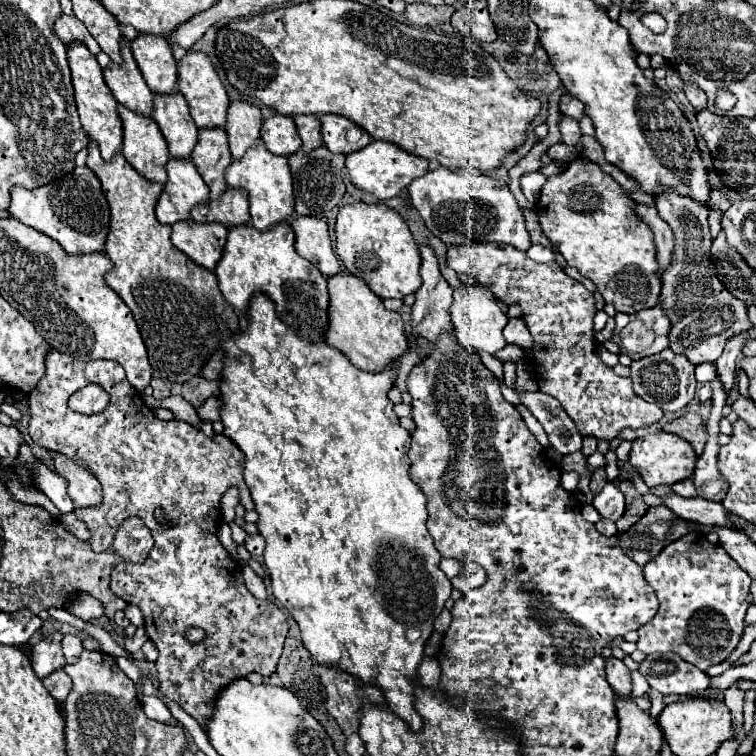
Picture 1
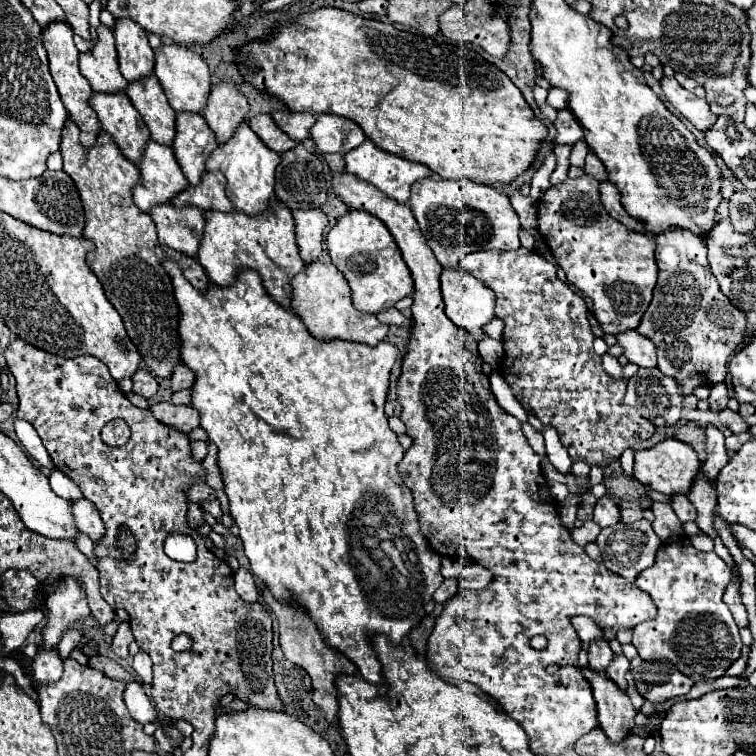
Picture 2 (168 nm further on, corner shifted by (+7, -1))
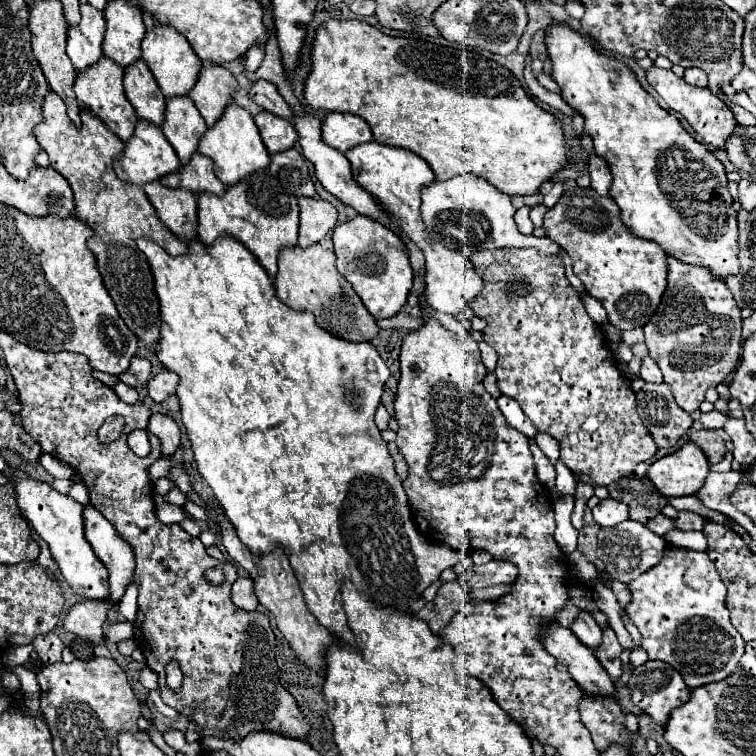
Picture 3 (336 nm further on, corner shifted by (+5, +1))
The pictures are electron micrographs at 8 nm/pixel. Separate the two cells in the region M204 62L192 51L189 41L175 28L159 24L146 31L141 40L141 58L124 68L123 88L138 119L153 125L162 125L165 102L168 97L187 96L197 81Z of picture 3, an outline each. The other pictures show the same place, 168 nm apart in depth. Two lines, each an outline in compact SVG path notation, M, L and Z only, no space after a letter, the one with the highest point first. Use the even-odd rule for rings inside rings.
M158 22L151 31L146 31L145 37L141 40L141 58L146 61L165 98L187 96L204 65L192 51L186 37L178 33L175 28Z
M143 58L124 68L123 88L138 119L162 125L166 98Z

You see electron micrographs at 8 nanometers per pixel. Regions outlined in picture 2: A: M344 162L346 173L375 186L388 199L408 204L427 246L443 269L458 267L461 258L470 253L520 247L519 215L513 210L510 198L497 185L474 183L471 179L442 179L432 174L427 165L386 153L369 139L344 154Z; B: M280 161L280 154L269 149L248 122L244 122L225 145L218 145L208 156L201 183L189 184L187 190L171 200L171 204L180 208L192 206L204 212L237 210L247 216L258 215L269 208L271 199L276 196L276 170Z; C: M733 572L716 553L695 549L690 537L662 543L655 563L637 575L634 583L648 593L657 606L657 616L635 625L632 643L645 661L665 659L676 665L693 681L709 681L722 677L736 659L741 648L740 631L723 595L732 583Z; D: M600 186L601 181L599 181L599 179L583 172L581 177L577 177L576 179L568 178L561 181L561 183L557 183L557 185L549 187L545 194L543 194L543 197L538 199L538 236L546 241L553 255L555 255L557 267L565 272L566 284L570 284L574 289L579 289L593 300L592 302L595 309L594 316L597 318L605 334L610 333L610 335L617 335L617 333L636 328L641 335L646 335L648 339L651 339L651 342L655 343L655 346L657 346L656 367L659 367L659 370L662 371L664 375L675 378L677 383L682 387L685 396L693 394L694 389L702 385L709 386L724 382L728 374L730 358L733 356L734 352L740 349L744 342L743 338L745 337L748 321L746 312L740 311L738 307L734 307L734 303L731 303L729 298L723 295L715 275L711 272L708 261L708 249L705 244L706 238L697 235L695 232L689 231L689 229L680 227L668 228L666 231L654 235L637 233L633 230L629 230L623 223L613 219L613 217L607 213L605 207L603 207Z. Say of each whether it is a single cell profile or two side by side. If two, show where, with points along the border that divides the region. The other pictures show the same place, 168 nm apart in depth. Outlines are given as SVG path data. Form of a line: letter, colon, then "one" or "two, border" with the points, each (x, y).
A: two, border (432, 174), (419, 178), (409, 188), (407, 203)
B: two, border (206, 171), (218, 170), (226, 178), (226, 194), (234, 209)
C: one
D: two, border (653, 235), (657, 277), (651, 293), (651, 299), (636, 328)

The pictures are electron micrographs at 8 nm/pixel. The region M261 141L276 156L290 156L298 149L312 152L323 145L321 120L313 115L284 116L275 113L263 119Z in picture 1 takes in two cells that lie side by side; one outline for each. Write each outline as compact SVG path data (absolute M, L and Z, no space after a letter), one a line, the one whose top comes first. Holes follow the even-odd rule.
M275 113L263 119L260 130L261 141L276 156L290 156L301 149L301 139L291 116Z
M295 115L291 116L296 131L301 139L301 149L304 152L312 152L314 148L323 145L321 137L321 120L313 115Z

